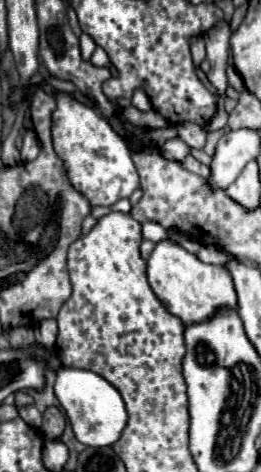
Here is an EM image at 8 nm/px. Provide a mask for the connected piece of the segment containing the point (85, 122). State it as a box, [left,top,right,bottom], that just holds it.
[53,94,139,206]

